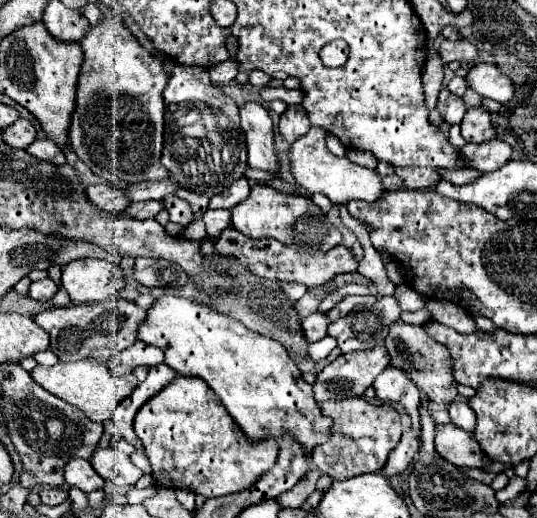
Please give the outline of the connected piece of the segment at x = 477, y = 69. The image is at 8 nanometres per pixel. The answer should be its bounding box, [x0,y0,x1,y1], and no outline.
[466,64,516,104]

